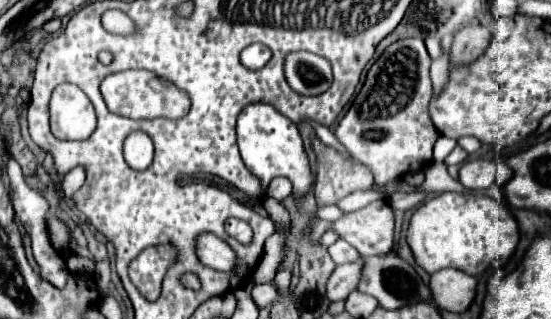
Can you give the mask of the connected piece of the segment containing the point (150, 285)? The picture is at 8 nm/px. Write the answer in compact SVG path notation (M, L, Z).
M158 244L140 252L130 264L130 280L146 300L157 300L162 280L174 262L174 244Z

